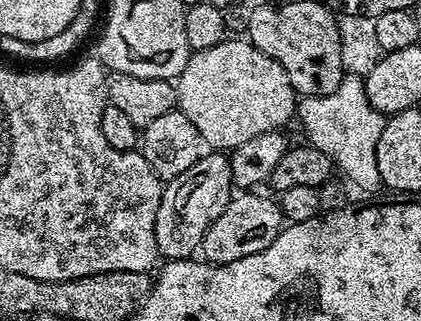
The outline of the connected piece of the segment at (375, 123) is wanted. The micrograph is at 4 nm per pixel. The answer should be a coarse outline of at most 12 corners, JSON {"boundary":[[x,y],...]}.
{"boundary":[[346,74],[297,103],[307,143],[358,188],[380,190],[385,115]]}

